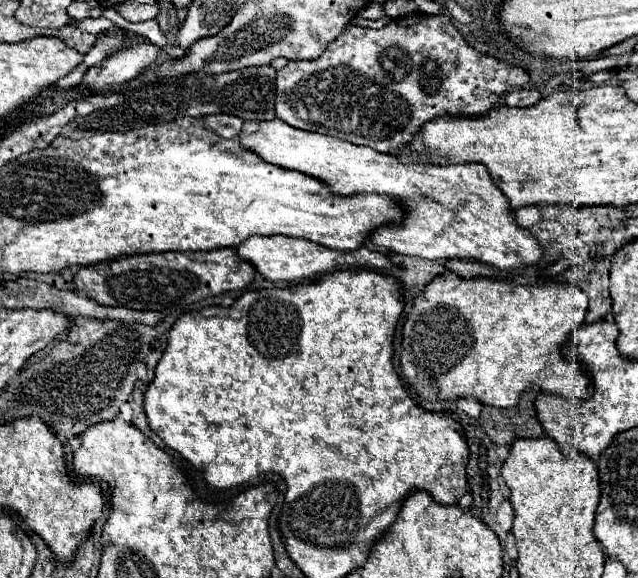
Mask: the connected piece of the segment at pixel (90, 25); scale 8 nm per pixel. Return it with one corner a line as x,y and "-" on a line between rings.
99,17
99,19
85,19
85,21
79,21
77,23
79,25
79,29
81,31
85,31
85,33
93,33
93,35
99,35
101,31
105,31
105,29
111,29
111,27
115,27
109,19
105,19
105,17

